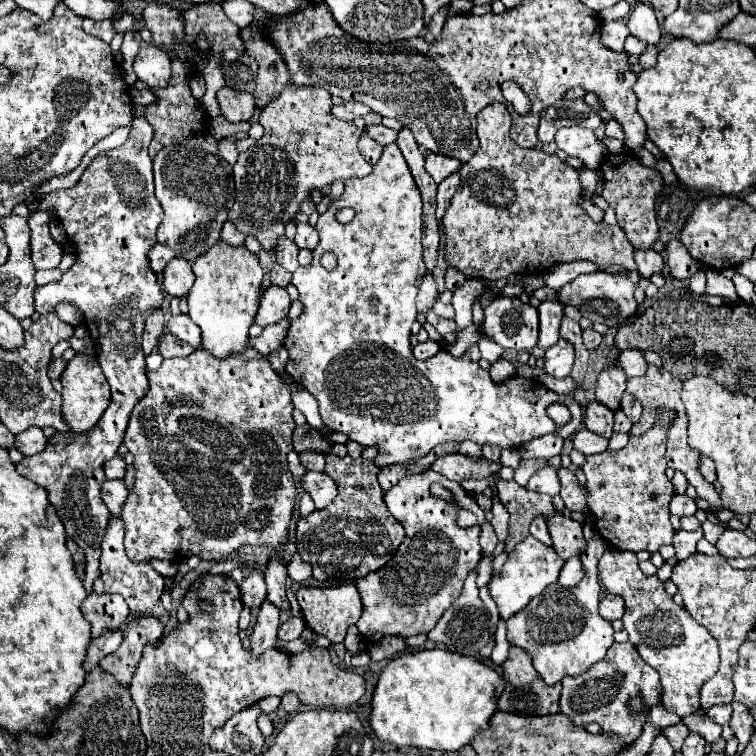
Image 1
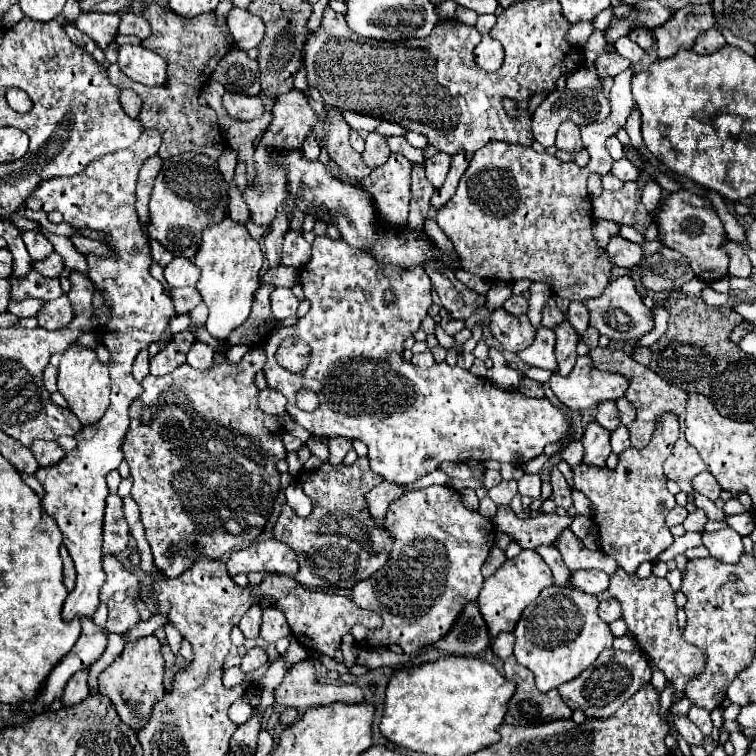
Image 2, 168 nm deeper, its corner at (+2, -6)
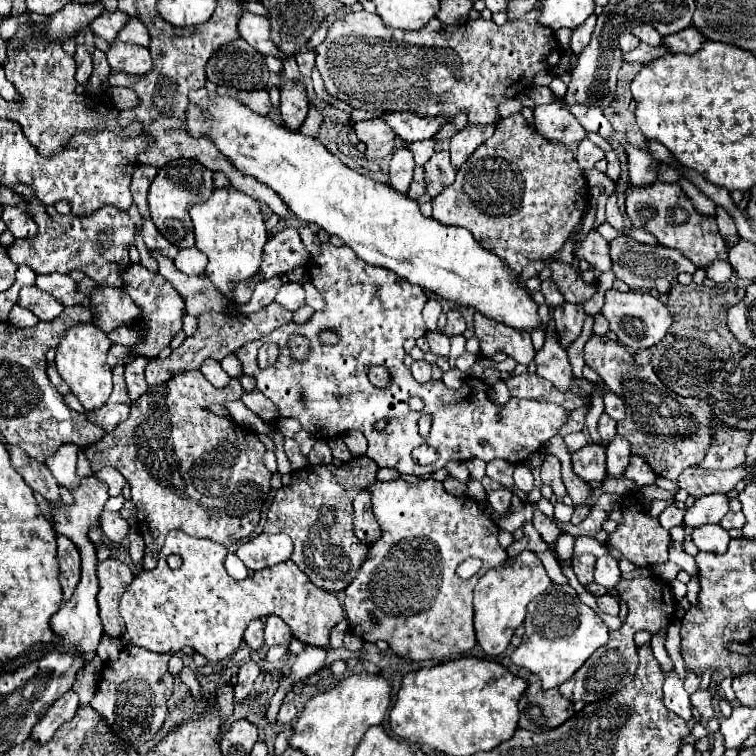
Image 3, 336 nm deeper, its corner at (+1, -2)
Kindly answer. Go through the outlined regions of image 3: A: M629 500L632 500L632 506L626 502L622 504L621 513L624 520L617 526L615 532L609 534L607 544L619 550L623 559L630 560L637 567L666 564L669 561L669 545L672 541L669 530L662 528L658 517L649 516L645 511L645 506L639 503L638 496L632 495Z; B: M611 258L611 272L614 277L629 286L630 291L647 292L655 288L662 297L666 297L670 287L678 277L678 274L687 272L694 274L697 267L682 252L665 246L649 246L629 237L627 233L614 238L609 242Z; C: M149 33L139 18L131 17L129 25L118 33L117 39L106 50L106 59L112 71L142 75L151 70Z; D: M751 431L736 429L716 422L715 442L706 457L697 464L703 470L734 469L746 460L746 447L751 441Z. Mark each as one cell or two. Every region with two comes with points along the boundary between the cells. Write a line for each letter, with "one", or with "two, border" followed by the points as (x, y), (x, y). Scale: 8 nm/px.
A: one
B: one
C: two, border (117, 39), (139, 45), (144, 44), (147, 47)
D: one

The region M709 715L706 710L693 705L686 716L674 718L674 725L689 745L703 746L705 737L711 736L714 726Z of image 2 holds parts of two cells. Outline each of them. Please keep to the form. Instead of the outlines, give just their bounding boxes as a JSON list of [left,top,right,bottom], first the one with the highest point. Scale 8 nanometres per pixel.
[[687,706,713,737],[674,716,705,746]]

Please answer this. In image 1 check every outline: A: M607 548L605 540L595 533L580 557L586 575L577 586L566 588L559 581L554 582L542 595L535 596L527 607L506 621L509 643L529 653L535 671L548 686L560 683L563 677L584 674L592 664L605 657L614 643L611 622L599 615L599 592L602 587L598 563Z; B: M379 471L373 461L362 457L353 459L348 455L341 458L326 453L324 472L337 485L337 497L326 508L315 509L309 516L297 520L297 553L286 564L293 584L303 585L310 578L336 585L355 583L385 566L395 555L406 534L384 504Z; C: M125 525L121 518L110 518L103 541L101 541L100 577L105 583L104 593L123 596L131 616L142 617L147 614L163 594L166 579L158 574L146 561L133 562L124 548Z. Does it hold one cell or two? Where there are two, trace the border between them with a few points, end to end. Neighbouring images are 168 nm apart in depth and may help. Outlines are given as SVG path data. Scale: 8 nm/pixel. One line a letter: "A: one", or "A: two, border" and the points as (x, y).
A: one
B: two, border (297, 552), (310, 565), (312, 577)
C: one

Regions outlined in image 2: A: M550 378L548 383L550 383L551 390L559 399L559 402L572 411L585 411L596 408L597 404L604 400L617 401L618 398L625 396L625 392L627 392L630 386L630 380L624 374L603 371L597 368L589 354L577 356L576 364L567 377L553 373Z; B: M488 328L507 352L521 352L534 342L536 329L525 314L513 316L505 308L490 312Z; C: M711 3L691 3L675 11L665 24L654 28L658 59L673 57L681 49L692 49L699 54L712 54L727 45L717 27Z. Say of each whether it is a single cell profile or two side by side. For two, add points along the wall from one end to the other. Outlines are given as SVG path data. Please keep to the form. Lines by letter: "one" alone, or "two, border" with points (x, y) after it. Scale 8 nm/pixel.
A: one
B: one
C: two, border (716, 26), (710, 27), (702, 33), (693, 42), (692, 48)

